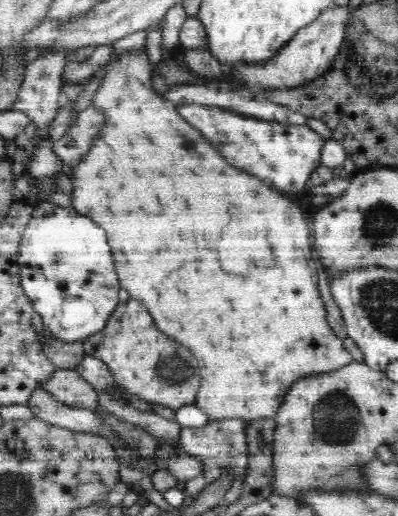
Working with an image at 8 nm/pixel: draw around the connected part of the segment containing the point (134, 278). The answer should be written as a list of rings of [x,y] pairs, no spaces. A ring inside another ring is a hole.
[[[145,48],[131,54],[125,52],[117,56],[112,55],[105,77],[92,100],[92,106],[95,107],[95,111],[101,113],[104,125],[100,129],[100,137],[92,141],[90,151],[71,169],[71,207],[79,214],[92,218],[92,221],[106,232],[121,287],[128,291],[132,299],[141,301],[148,307],[162,333],[188,347],[198,359],[201,386],[196,396],[196,406],[206,415],[210,415],[210,419],[230,417],[230,420],[244,419],[250,423],[258,419],[274,420],[280,405],[283,404],[282,397],[297,379],[334,371],[355,361],[342,344],[342,339],[334,334],[326,321],[326,308],[318,292],[318,269],[322,267],[314,257],[311,245],[312,231],[310,225],[306,225],[309,214],[302,213],[302,208],[294,201],[286,199],[277,190],[270,189],[261,179],[250,174],[244,175],[240,169],[228,165],[228,161],[206,141],[206,137],[180,117],[177,106],[157,93],[153,87],[151,70],[152,62]],[[174,271],[192,271],[192,275],[174,275]]]

